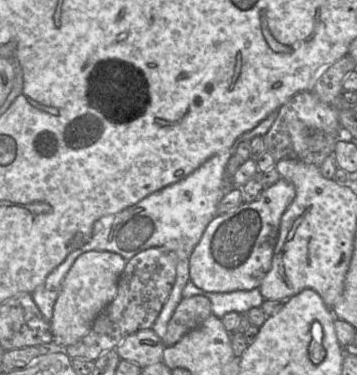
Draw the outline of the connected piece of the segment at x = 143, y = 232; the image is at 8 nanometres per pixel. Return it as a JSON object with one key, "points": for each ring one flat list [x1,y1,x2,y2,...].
{"points":[[278,110,270,113,257,126,238,137,232,146,209,158,185,179,168,185,116,213,109,214,97,222,97,229,88,243,71,252,66,259,52,270,31,293,40,312,50,323,55,302,61,291,62,282,76,259,88,251,111,251,120,254,126,261,136,254,153,247,166,247,178,255,177,275,172,291,152,326,163,340,169,320,183,299,182,291,190,280,189,262,192,252,200,241,206,227,218,215,218,205,226,191,234,186,226,179,226,165,238,145,256,136,264,136,274,123]]}

